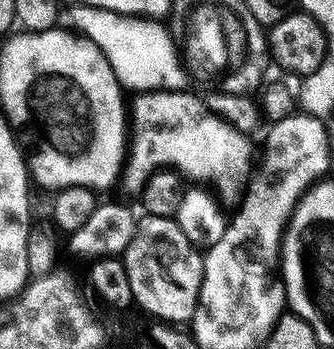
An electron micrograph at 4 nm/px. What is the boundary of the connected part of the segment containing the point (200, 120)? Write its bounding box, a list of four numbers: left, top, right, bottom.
[120,90,254,205]

